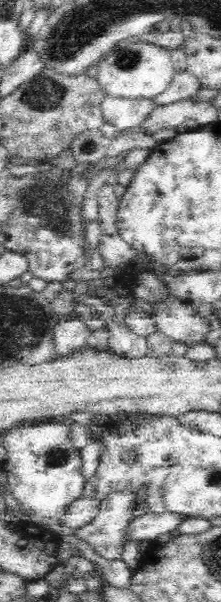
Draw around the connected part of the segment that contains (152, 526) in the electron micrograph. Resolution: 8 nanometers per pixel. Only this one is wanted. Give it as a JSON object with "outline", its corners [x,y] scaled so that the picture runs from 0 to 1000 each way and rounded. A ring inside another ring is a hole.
{"outline":[[[679,849],[606,860],[606,865],[588,869],[588,895],[615,895],[665,909],[692,904],[733,885],[796,882],[824,872],[824,865],[842,865],[842,862],[851,857],[824,852]]]}

